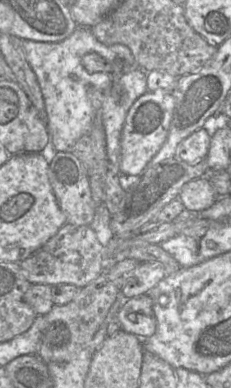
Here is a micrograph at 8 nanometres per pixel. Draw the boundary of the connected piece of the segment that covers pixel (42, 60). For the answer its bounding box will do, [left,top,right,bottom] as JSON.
[22,26,138,152]

